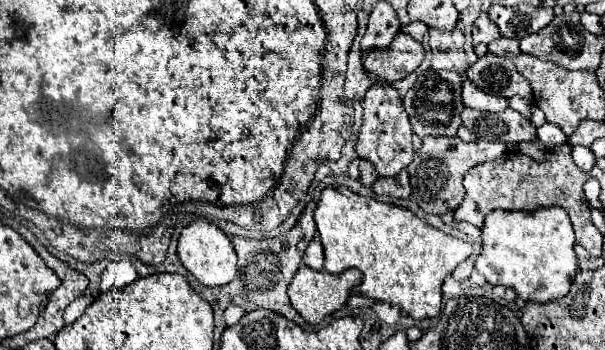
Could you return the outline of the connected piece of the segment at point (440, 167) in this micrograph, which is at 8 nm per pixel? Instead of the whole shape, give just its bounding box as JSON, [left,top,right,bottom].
[409,136,505,214]

